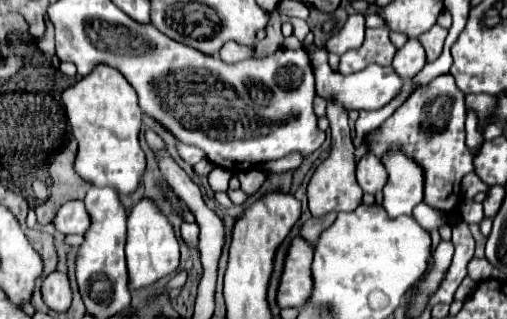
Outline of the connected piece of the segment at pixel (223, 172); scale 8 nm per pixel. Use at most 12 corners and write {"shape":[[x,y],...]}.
{"shape":[[216,166],[208,176],[214,191],[226,191],[232,172]]}

